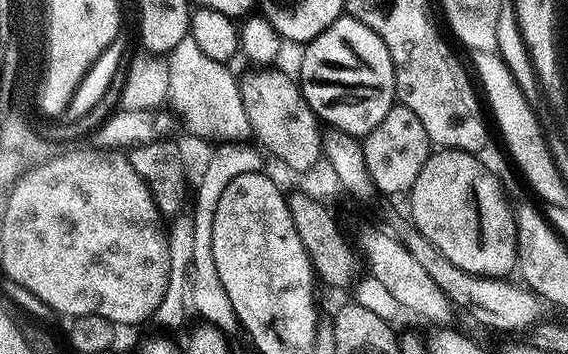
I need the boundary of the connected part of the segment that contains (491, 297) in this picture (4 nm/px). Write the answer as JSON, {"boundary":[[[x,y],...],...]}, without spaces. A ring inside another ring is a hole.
{"boundary":[[[418,235],[416,239],[417,246],[410,247],[411,255],[416,257],[421,268],[425,268],[429,276],[440,285],[442,291],[449,296],[452,305],[461,310],[463,308],[481,325],[499,332],[521,332],[523,330],[527,332],[542,321],[542,299],[525,286],[517,282],[513,284],[508,279],[485,278],[478,274],[467,273],[464,269],[457,268],[426,237]]]}

